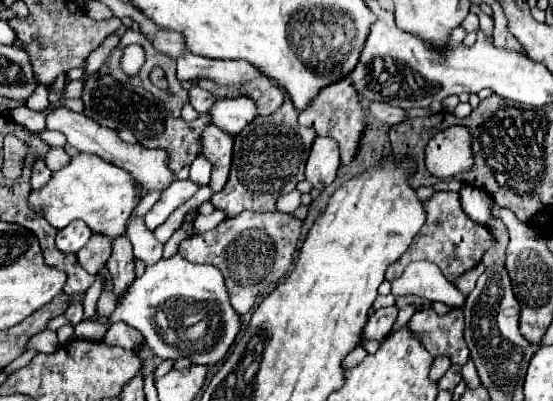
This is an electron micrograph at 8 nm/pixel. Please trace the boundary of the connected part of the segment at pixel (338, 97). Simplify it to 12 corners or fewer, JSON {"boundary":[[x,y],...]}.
{"boundary":[[351,77],[299,113],[317,137],[339,143],[341,165],[361,145],[367,115]]}

